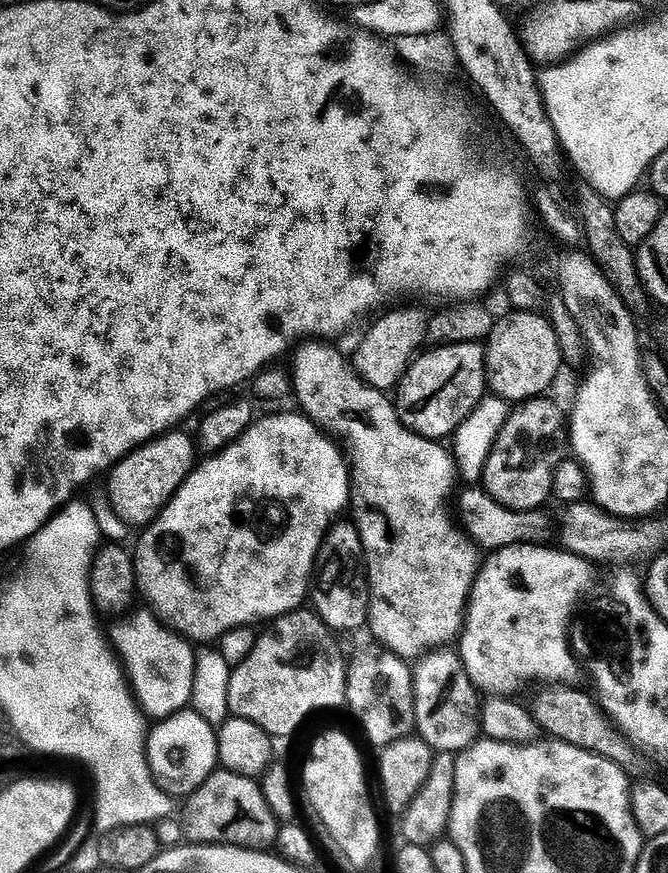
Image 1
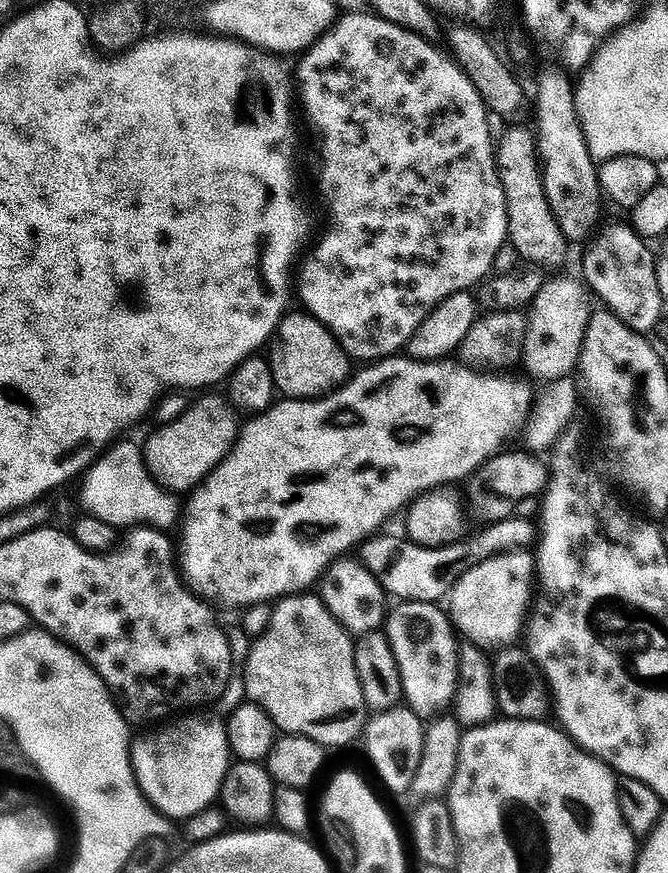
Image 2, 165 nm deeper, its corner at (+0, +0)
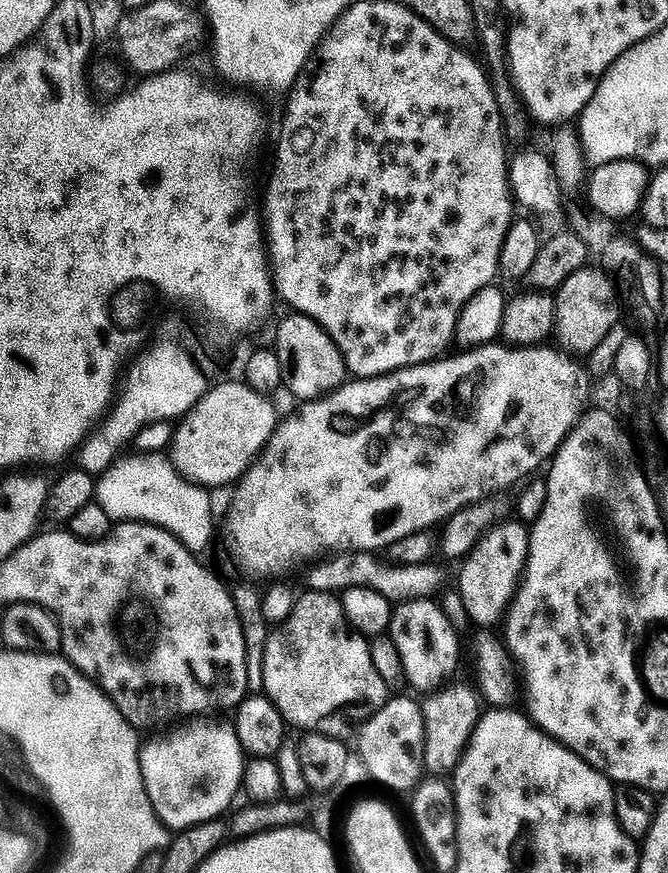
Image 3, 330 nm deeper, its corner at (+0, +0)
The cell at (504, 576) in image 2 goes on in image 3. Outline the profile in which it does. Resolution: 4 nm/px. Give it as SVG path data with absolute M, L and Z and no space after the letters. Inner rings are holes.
M515 523L496 524L492 529L488 528L463 561L464 569L460 572L458 591L473 625L499 625L518 590L528 562L530 532L523 523Z

